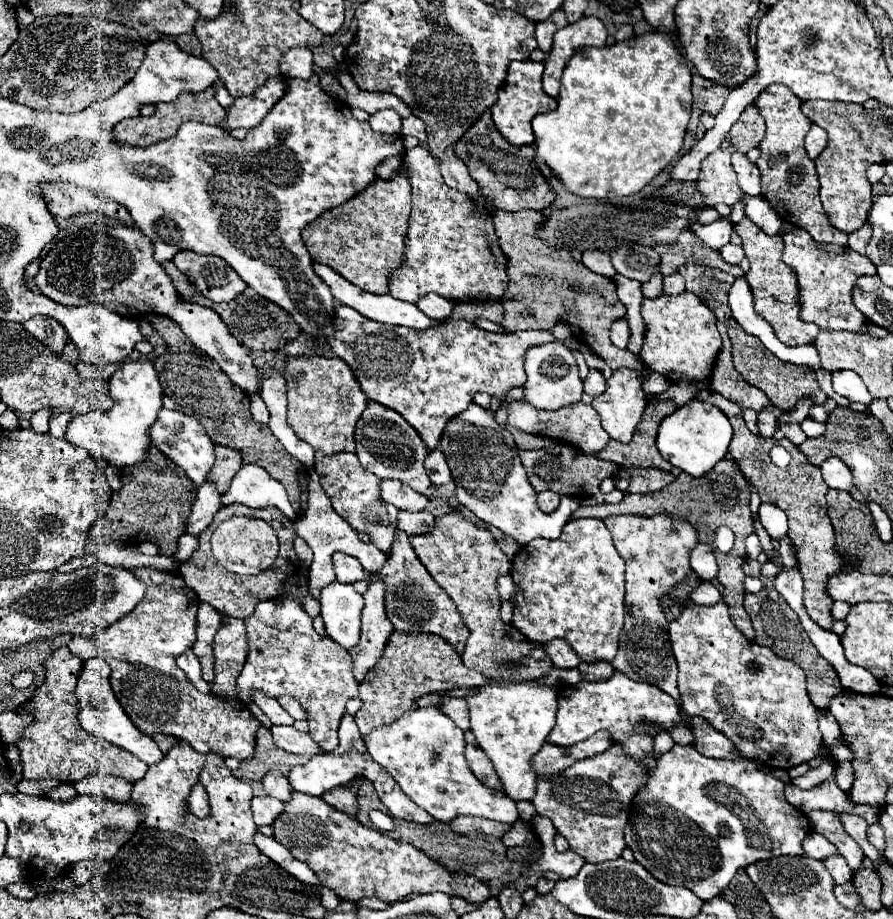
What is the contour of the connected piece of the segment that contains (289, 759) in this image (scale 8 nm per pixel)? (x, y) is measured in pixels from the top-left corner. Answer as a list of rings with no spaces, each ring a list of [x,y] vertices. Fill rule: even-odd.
[[[259,727],[255,739],[257,741],[255,741],[253,757],[247,761],[241,761],[239,769],[233,771],[233,775],[239,779],[261,781],[267,775],[267,771],[271,771],[271,769],[279,769],[283,775],[287,775],[291,771],[291,767],[305,765],[311,759],[310,756],[287,753],[287,751],[279,749],[273,743],[271,731],[267,727]]]

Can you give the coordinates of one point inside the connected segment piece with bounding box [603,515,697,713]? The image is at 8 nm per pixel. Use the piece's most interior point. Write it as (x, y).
(656, 550)

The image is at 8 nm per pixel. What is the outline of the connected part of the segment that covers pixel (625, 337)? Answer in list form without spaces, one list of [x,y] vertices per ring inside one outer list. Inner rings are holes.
[[[619,319],[619,321],[615,321],[611,325],[611,341],[619,349],[625,349],[627,347],[627,341],[629,341],[629,325],[627,325],[627,319]]]

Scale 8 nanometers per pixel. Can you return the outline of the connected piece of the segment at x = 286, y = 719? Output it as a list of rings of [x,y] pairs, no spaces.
[[[253,691],[253,701],[261,707],[261,711],[273,721],[273,725],[291,726],[295,722],[289,713],[285,713],[285,709],[277,703],[275,697],[267,697],[261,691]]]

